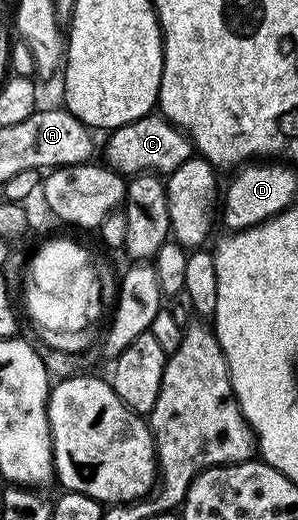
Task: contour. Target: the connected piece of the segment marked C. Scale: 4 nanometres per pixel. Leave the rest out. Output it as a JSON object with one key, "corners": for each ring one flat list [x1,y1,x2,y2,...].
{"corners":[[148,115,128,125,122,125,106,134,107,146,103,149,102,160,108,169,116,170,124,175,136,173,154,173,170,175,181,167,193,155,191,140,183,130,171,124,162,115]]}

